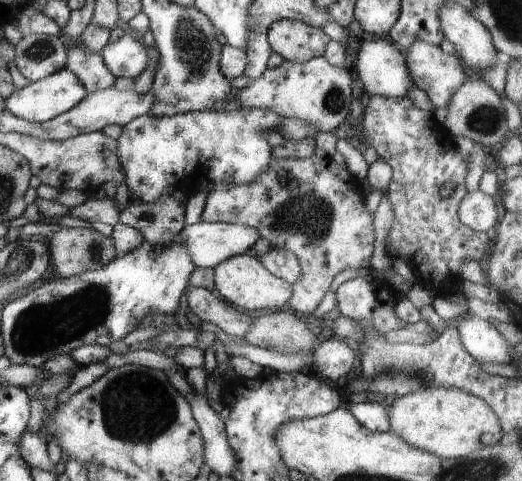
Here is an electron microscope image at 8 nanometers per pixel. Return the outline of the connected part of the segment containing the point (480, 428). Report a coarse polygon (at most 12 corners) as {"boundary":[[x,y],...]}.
{"boundary":[[453,387],[396,397],[391,432],[441,459],[505,433]]}

